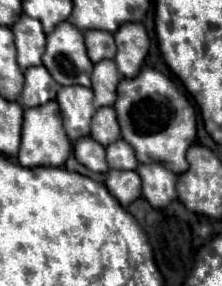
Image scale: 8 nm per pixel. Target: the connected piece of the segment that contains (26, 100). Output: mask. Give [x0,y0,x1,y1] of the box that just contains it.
[19,66,59,108]

